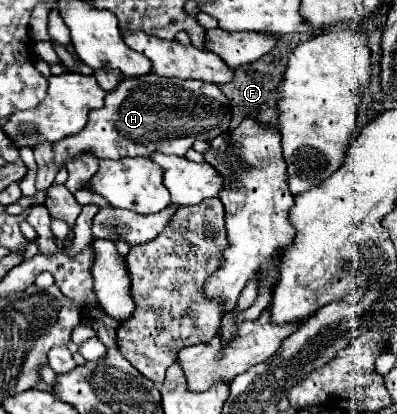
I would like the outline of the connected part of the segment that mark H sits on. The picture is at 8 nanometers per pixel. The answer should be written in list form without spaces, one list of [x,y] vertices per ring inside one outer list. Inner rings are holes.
[[[146,73],[140,77],[122,77],[116,89],[106,93],[104,101],[106,105],[102,109],[92,109],[88,125],[80,133],[76,133],[76,137],[68,137],[68,141],[60,141],[60,145],[54,145],[56,163],[60,167],[64,167],[64,161],[68,157],[74,157],[84,151],[94,153],[98,159],[136,157],[136,155],[148,155],[154,151],[182,157],[196,139],[210,141],[216,135],[230,129],[228,99],[220,93],[220,89],[214,83],[206,83],[206,81],[172,79],[172,77],[160,77],[156,73]]]

